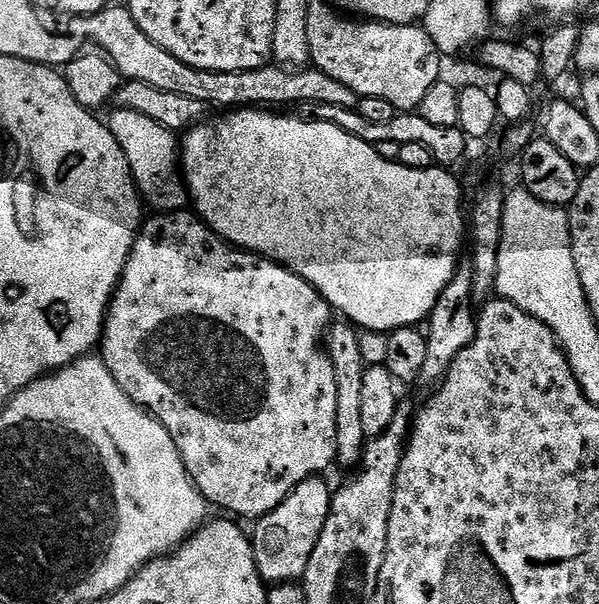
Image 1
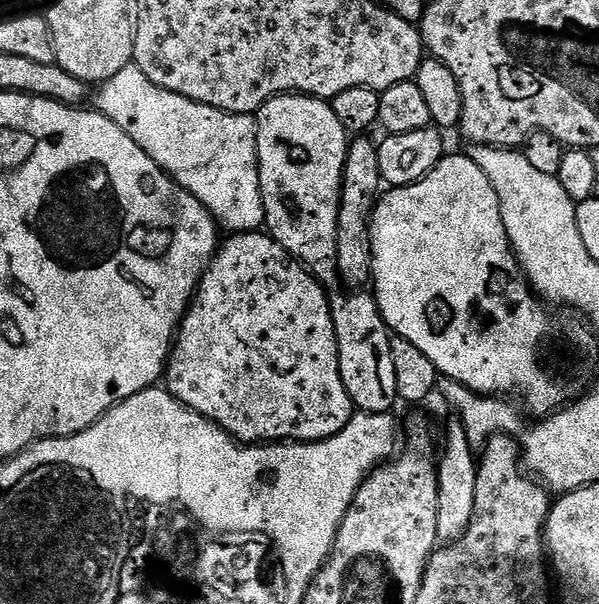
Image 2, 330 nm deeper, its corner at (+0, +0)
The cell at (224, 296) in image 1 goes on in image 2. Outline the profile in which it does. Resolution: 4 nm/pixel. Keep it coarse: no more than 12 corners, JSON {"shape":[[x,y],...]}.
{"shape":[[267,231],[219,245],[166,387],[241,445],[337,436],[329,293]]}

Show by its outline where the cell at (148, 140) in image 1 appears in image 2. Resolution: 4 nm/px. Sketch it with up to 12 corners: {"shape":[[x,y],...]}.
{"shape":[[127,64],[95,111],[229,233],[265,227],[256,121]]}

